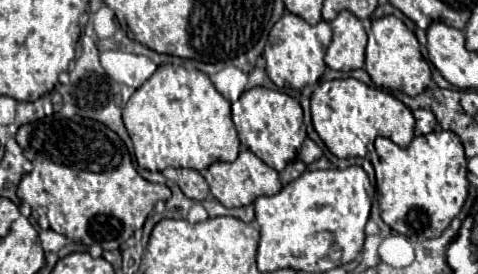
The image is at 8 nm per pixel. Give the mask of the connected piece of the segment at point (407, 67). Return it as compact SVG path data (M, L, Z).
M395 16L374 19L370 34L365 51L365 70L375 82L375 86L387 88L387 90L399 90L401 86L401 90L407 96L421 94L431 82L431 68L421 54L415 34Z

